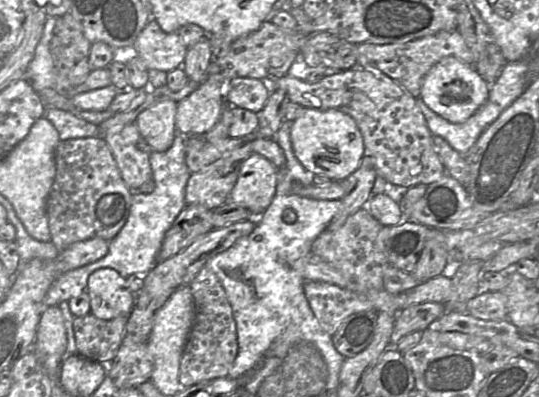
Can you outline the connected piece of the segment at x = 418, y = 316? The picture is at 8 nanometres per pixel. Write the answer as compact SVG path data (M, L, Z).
M425 302L409 306L395 316L390 347L394 347L406 335L429 328L432 322L448 312L443 303Z

